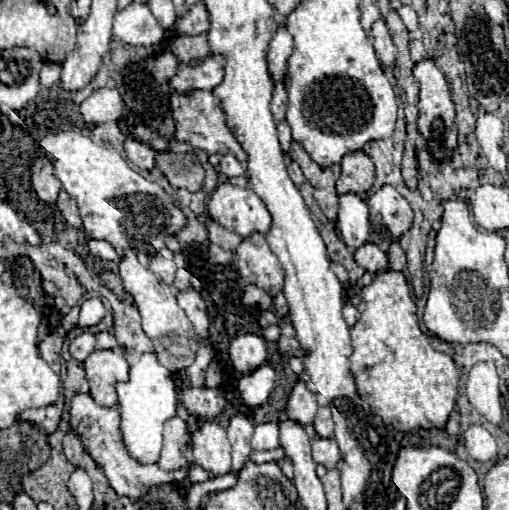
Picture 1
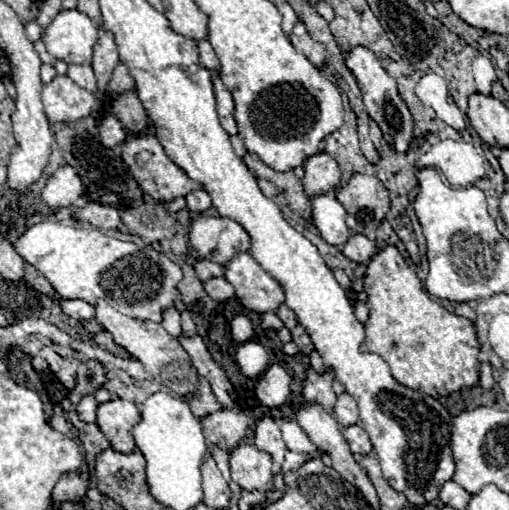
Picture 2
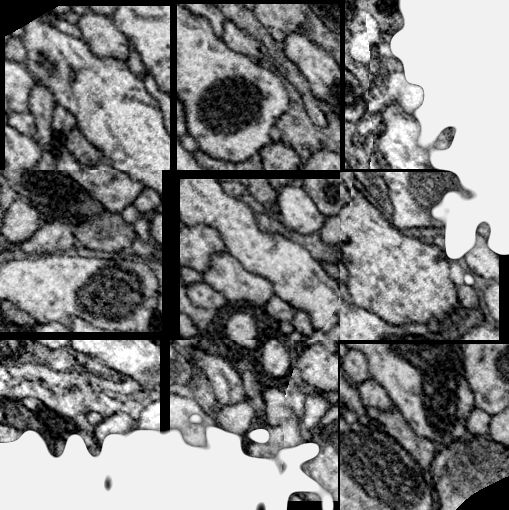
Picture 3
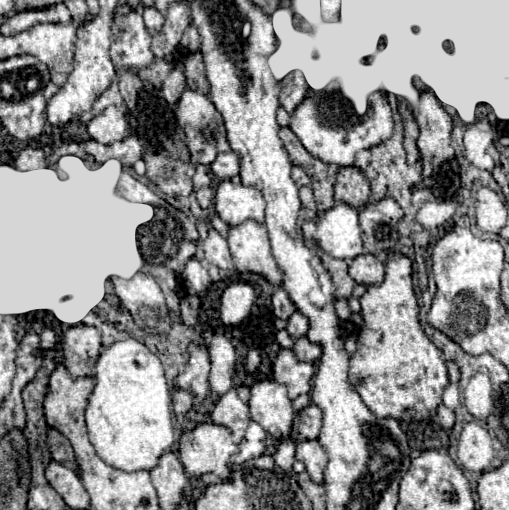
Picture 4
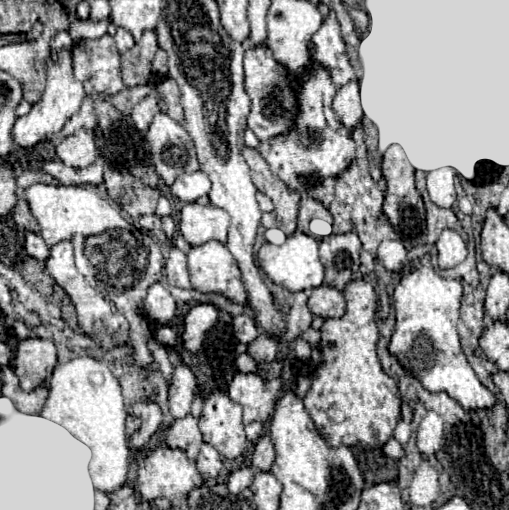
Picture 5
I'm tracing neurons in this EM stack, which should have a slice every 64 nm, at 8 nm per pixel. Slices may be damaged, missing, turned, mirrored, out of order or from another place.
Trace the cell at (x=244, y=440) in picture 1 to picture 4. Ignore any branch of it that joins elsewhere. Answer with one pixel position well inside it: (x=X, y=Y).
(x=231, y=412)

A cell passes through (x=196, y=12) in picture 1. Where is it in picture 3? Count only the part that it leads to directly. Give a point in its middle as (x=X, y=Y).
(x=64, y=121)

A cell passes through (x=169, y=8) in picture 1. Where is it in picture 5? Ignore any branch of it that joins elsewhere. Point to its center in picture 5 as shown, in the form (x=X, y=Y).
(x=124, y=41)

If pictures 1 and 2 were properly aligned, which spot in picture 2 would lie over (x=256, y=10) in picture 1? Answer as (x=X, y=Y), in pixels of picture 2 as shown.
(x=176, y=47)

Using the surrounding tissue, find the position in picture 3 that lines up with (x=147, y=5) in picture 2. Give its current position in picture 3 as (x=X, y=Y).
(x=71, y=36)

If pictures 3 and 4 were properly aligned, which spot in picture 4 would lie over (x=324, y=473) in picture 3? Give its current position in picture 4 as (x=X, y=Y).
(x=222, y=506)

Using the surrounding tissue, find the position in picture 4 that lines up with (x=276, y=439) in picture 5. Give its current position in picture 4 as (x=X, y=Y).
(x=322, y=411)

